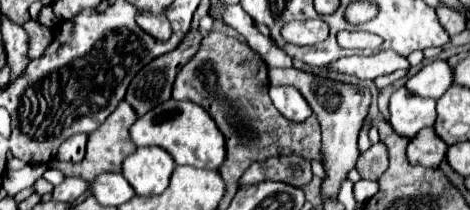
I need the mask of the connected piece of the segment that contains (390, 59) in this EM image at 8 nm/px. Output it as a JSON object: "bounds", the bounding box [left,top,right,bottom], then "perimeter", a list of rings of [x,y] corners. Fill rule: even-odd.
{"bounds":[329,50,409,80],"perimeter":[[[381,50],[375,56],[347,56],[331,62],[329,70],[357,76],[361,80],[375,80],[377,76],[391,74],[395,70],[409,70],[409,62],[405,56],[389,50]]]}

